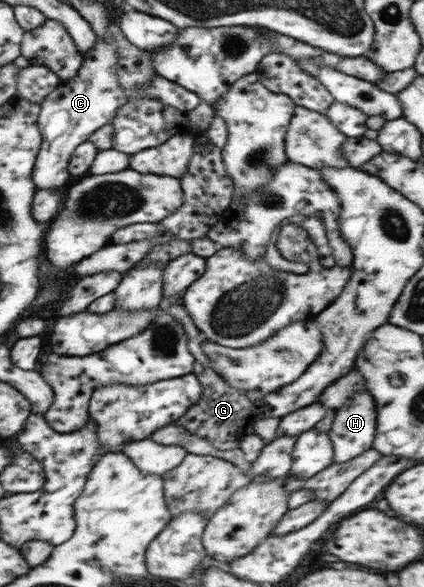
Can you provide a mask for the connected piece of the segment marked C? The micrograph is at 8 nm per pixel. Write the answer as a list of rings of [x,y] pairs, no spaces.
[[[98,37],[90,55],[84,56],[84,63],[76,78],[62,82],[41,103],[38,125],[43,140],[32,170],[37,190],[55,189],[56,186],[66,188],[71,176],[67,170],[70,153],[77,145],[86,142],[92,133],[110,124],[118,108],[128,101],[116,78],[116,48],[113,37]]]

